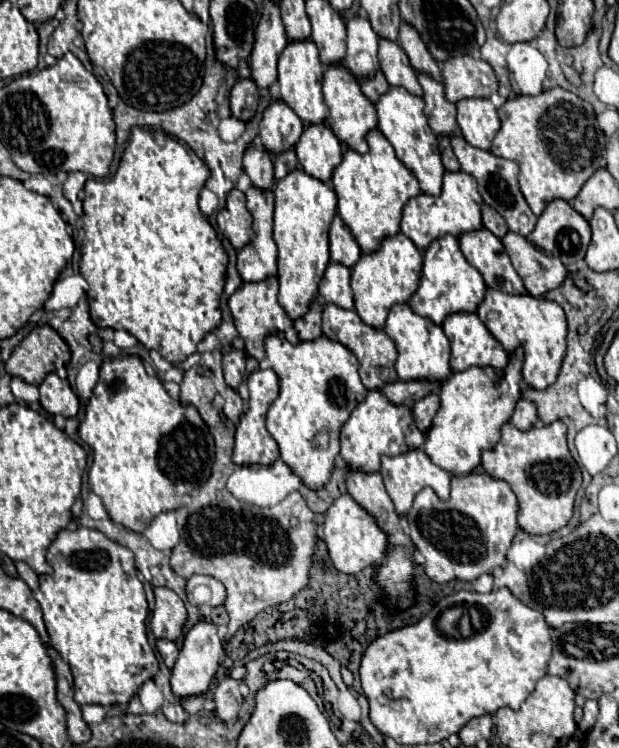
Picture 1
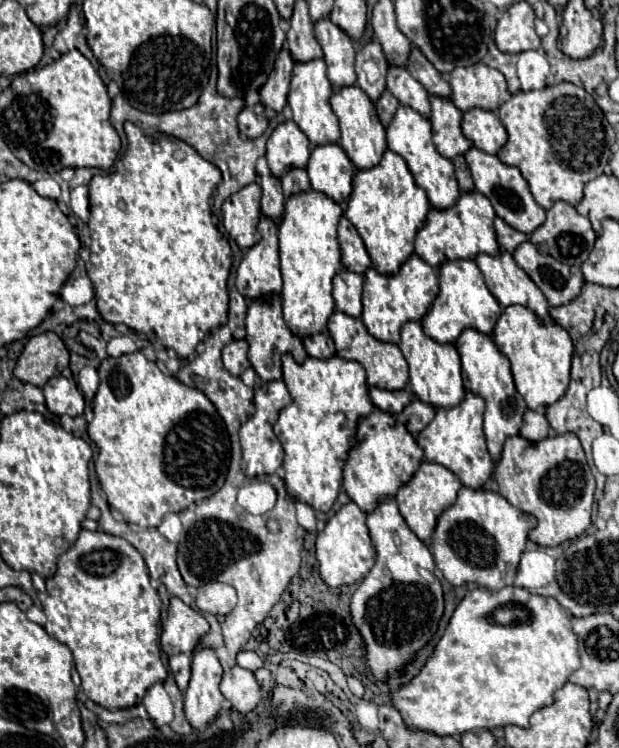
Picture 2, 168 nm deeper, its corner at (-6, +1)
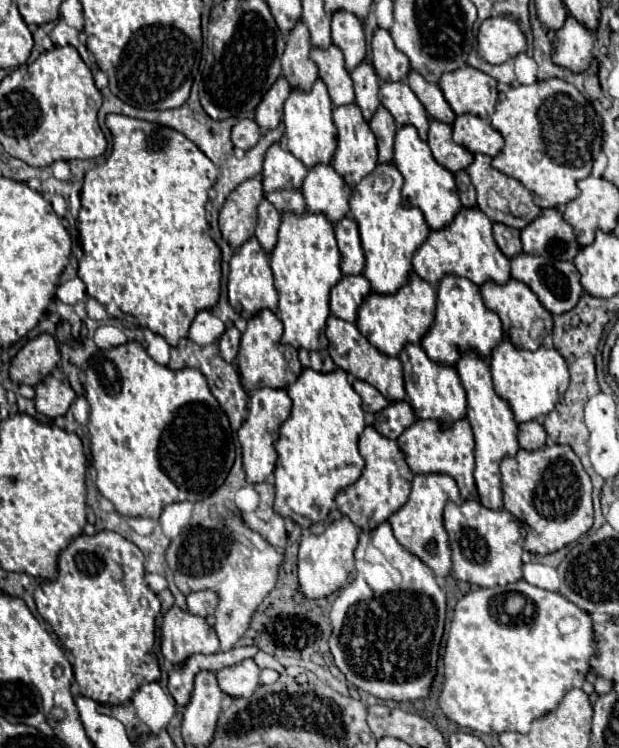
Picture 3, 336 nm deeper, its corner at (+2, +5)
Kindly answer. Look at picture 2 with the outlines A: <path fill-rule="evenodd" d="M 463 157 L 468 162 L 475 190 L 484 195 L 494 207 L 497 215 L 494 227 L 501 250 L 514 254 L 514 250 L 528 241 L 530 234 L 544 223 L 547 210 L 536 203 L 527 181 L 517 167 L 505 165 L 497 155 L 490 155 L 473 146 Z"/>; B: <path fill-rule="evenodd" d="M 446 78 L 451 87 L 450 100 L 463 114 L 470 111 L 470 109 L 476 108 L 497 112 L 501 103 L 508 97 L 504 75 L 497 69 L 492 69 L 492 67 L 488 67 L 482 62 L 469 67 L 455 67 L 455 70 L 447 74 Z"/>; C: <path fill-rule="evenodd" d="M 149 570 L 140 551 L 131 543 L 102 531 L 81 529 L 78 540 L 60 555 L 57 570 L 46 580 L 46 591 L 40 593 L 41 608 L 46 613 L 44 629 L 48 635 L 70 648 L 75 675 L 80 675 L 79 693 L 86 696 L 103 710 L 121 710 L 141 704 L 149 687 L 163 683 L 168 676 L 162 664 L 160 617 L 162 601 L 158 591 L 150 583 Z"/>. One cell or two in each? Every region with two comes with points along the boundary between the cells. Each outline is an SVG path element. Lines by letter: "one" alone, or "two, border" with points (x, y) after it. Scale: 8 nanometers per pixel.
A: two, border (497, 216), (513, 226), (529, 235)
B: one
C: one

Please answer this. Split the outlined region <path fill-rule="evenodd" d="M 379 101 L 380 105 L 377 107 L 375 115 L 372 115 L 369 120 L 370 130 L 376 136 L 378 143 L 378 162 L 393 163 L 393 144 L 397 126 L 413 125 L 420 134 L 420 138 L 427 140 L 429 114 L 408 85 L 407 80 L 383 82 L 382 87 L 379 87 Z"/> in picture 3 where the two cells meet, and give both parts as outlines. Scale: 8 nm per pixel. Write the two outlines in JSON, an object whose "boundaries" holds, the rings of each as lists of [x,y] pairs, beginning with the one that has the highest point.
{"boundaries":[[[[407,80],[383,82],[379,87],[379,101],[390,111],[397,126],[413,125],[420,138],[427,140],[429,114]]],[[[380,104],[369,120],[370,130],[378,143],[378,162],[393,163],[393,144],[396,134],[396,120],[390,111]]]]}

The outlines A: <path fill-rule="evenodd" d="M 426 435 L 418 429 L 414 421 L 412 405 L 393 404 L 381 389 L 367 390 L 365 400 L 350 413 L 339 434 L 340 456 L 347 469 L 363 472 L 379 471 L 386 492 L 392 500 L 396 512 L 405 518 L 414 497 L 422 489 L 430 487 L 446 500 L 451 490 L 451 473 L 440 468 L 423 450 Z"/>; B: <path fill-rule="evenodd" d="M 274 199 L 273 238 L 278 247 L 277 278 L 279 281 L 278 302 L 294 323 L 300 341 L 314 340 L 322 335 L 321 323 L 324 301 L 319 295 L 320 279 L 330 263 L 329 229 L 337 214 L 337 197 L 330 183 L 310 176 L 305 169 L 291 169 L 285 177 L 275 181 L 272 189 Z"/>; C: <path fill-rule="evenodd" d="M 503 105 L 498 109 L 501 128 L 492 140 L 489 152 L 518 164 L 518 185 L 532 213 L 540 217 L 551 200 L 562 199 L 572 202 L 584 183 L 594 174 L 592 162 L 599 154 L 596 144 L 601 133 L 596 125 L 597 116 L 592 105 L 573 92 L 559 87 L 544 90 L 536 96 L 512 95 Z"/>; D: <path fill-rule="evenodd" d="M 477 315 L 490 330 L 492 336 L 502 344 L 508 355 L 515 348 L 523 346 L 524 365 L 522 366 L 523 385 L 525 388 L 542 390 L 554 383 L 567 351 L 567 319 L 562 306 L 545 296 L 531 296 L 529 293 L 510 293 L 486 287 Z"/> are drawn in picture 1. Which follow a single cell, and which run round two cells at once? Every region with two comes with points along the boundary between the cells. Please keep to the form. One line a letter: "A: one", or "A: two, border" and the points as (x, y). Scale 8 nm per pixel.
A: two, border (422, 447), (412, 447), (395, 455), (384, 454), (380, 458), (379, 470)
B: two, border (318, 295), (310, 301), (305, 312), (292, 320)
C: one
D: one

